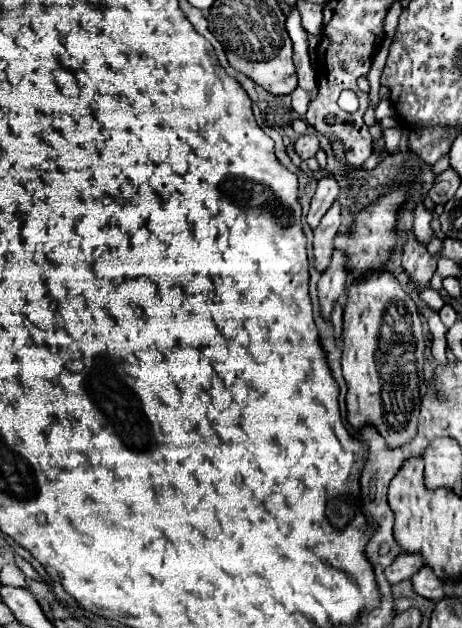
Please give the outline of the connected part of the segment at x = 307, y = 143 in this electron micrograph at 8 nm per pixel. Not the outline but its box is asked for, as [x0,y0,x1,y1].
[295,134,319,160]

